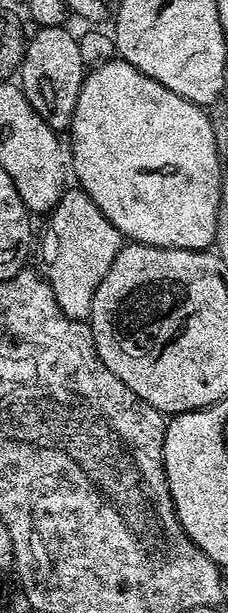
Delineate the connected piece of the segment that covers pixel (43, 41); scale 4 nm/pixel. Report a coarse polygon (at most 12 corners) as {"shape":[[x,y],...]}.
{"shape":[[63,26],[30,35],[23,95],[51,130],[71,125],[85,77]]}

